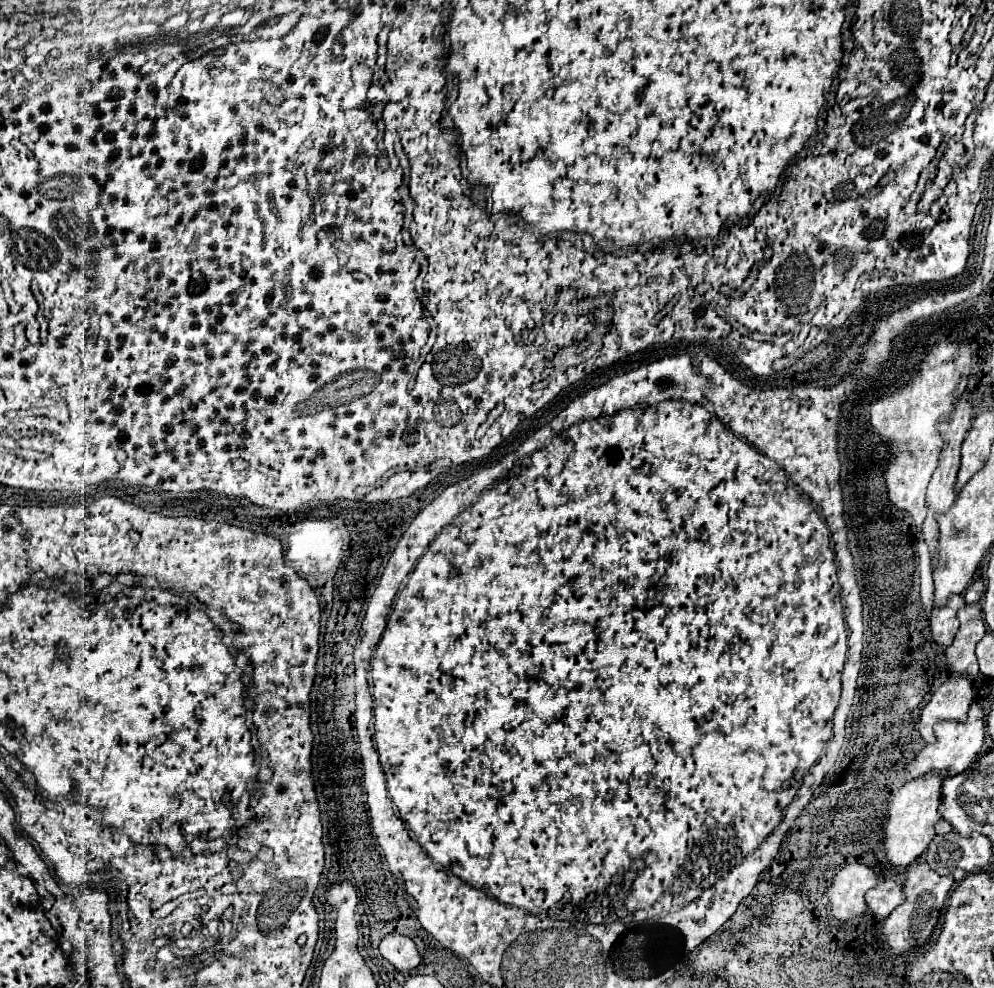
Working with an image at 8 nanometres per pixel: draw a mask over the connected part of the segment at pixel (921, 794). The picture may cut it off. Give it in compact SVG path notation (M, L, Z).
M942 774L920 776L908 784L904 784L892 798L892 806L888 810L888 820L884 824L884 854L892 866L908 866L914 862L934 838L934 824L940 820L938 804L940 804L940 788Z

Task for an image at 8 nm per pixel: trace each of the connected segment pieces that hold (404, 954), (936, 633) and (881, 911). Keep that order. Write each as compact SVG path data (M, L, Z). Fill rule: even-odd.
M388 934L380 942L380 954L400 972L412 972L420 964L420 954L414 940L402 934Z
M952 596L950 602L944 608L934 608L930 612L930 632L932 640L940 646L950 646L956 632L958 632L958 618L952 622L952 616L956 616L958 608L964 606L962 596Z
M884 880L866 894L866 906L870 912L878 918L886 918L896 906L900 906L904 900L902 886L894 880Z

